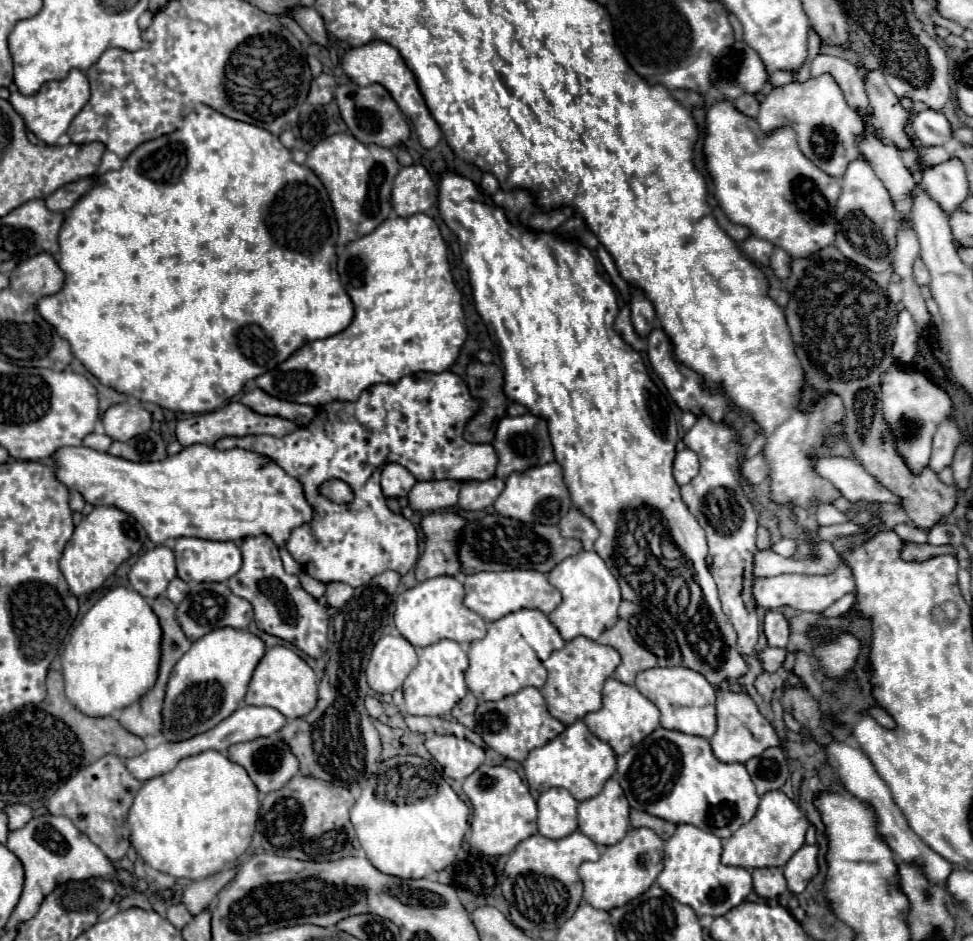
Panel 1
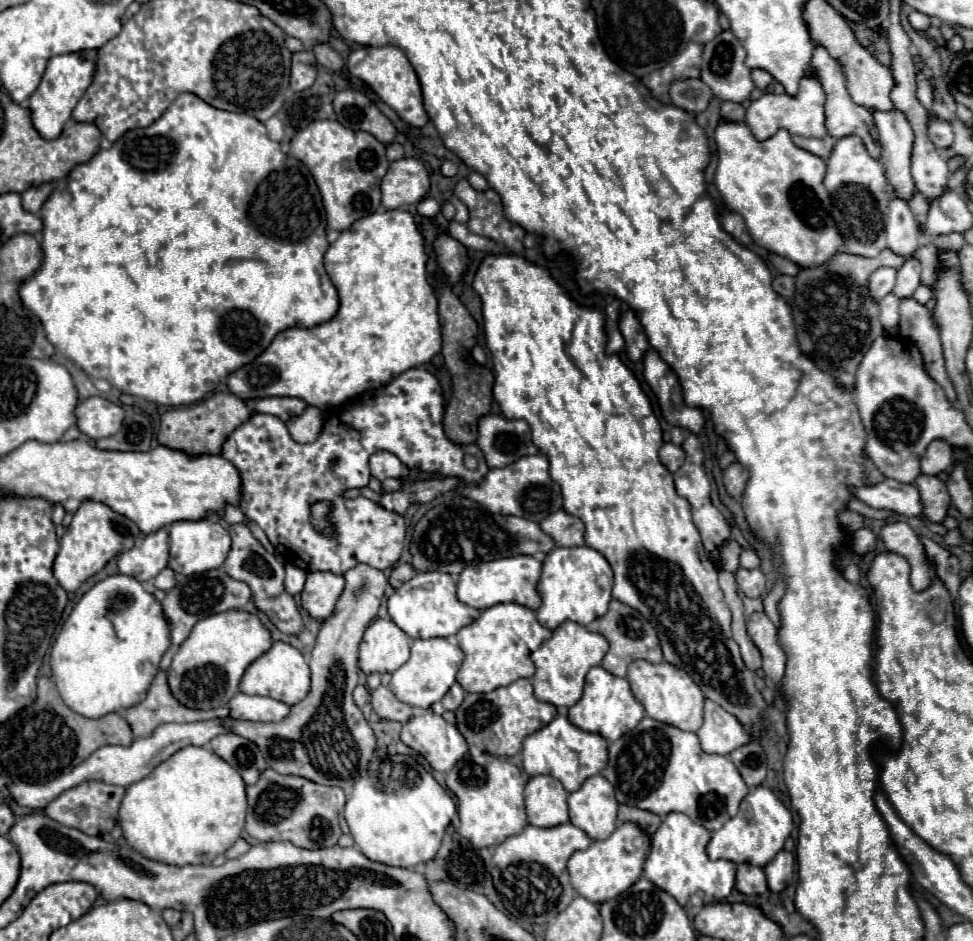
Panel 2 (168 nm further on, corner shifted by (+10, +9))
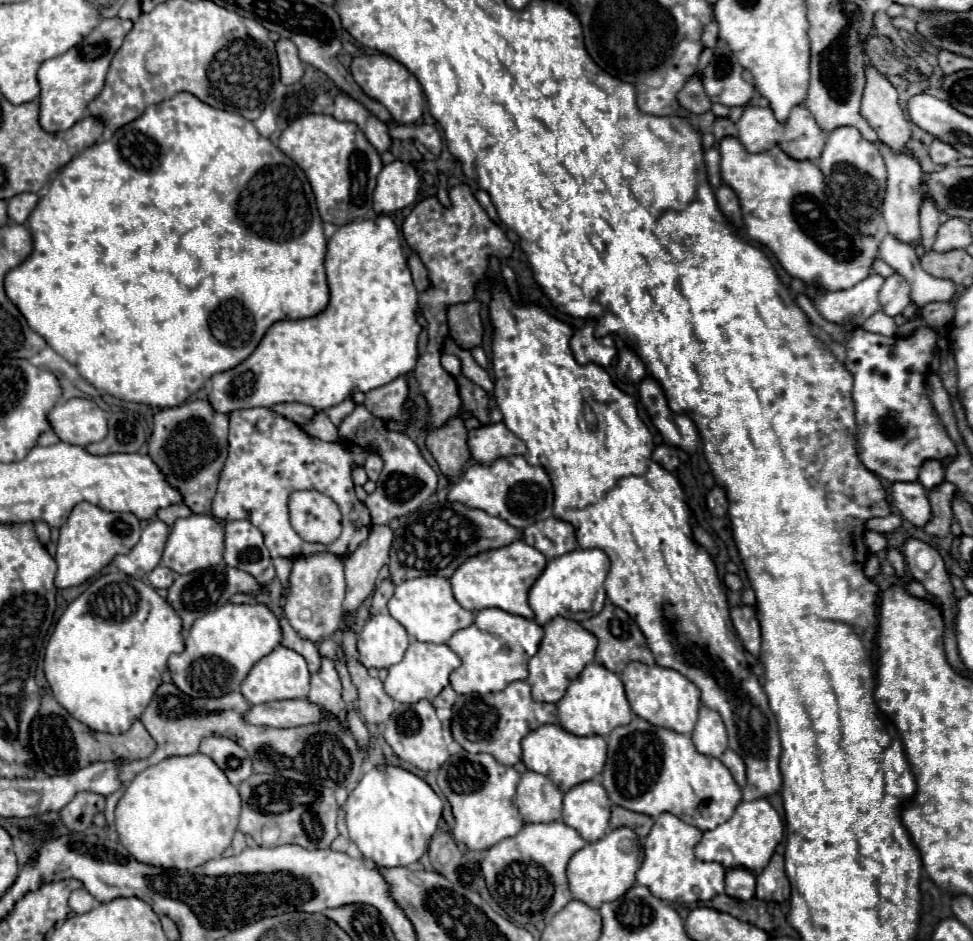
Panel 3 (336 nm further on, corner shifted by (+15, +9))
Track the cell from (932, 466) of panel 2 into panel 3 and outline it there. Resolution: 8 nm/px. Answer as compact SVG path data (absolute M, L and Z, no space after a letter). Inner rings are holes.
M926 461L920 469L920 477L918 481L926 487L926 491L932 491L934 487L938 487L944 481L944 467L940 465L940 461Z

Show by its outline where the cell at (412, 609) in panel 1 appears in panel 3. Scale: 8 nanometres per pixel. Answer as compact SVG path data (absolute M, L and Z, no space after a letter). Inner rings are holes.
M426 575L426 577L400 583L392 599L388 601L388 611L408 631L412 639L426 641L426 643L448 643L448 639L456 631L472 625L474 621L474 613L462 609L456 603L448 579L436 575Z

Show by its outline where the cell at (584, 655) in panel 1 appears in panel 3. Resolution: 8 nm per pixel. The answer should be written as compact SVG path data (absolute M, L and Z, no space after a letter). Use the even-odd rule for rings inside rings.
M554 617L544 625L544 637L540 643L540 649L536 657L530 659L528 663L528 683L532 687L532 697L534 701L546 701L546 703L556 703L564 695L564 689L568 689L570 681L574 681L580 671L594 661L594 651L596 651L596 637L588 633L580 623L566 619L566 617Z

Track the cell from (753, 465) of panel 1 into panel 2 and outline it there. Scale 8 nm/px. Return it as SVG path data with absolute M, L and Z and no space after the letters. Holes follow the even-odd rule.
M731 463L725 471L723 471L723 481L725 481L725 489L731 497L741 497L745 491L749 479L749 471L741 465L741 463Z

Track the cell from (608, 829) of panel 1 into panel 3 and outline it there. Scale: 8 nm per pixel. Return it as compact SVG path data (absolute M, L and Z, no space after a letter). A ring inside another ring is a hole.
M586 781L564 795L562 819L576 829L586 841L598 841L608 831L610 799L598 781Z

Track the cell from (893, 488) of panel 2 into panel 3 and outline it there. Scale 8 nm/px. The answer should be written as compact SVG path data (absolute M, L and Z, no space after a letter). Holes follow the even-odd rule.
M918 481L894 483L892 505L900 513L902 519L910 521L916 527L924 527L932 519L932 507L928 501L928 493Z

